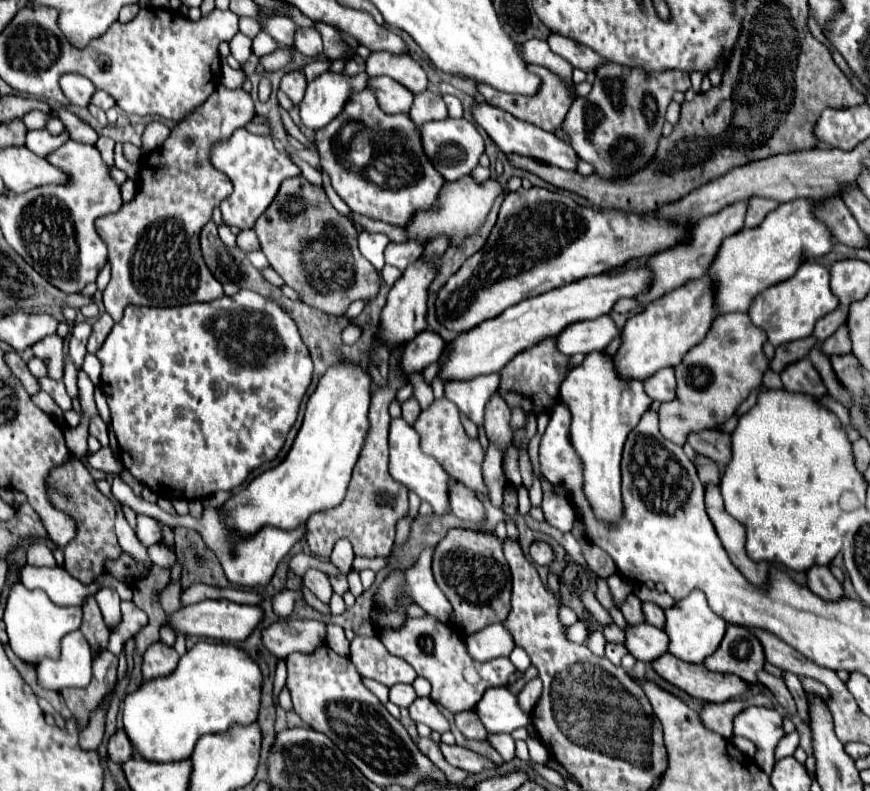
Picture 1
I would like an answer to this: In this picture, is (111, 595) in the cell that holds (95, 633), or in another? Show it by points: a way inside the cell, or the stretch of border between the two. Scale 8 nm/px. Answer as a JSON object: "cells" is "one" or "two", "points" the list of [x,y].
{"cells":"two","points":[[94,593],[97,604],[99,605],[101,612],[103,613],[103,618],[105,619],[105,622],[108,624],[108,627],[110,629]]}

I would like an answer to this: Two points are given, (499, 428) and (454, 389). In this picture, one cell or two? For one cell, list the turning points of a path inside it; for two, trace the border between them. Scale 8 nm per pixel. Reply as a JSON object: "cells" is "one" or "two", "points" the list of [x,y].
{"cells":"two","points":[[483,425],[484,413],[487,402],[489,402],[489,400],[493,397],[493,394],[496,391],[498,391]]}

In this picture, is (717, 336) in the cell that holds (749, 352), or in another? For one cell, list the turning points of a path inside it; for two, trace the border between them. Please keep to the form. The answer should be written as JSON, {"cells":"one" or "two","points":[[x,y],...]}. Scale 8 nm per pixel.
{"cells":"one","points":[[732,349]]}

